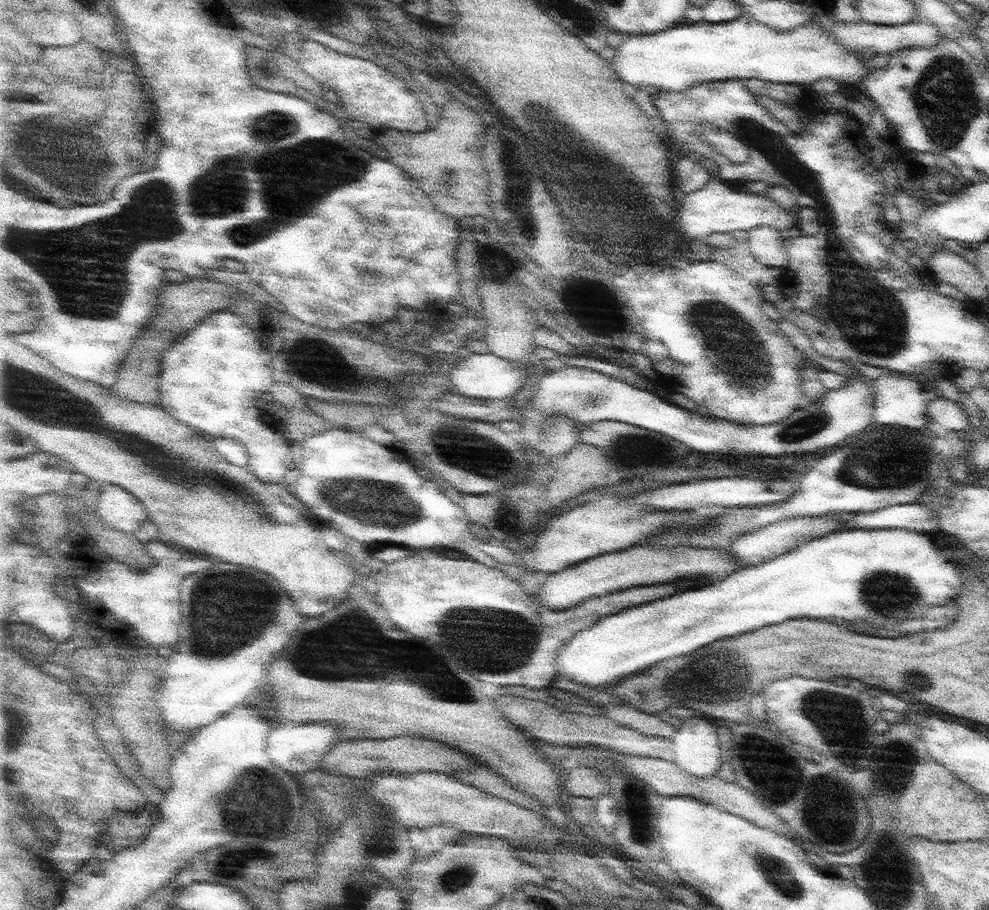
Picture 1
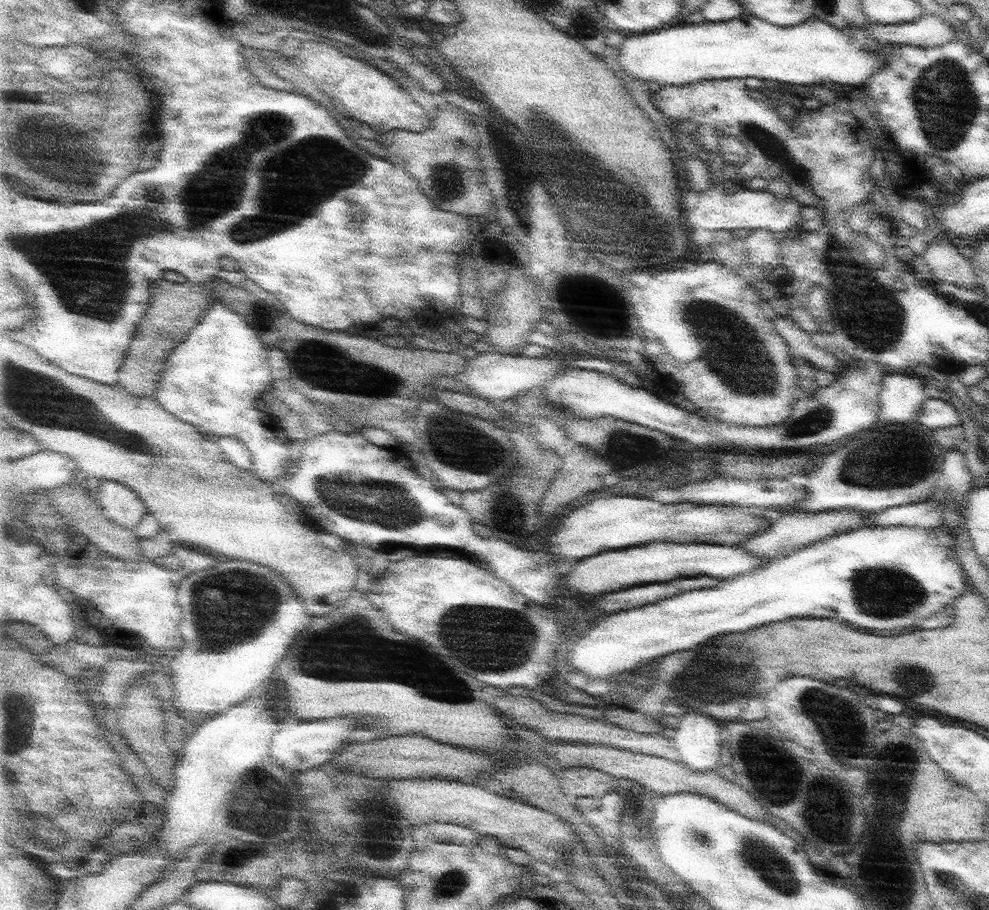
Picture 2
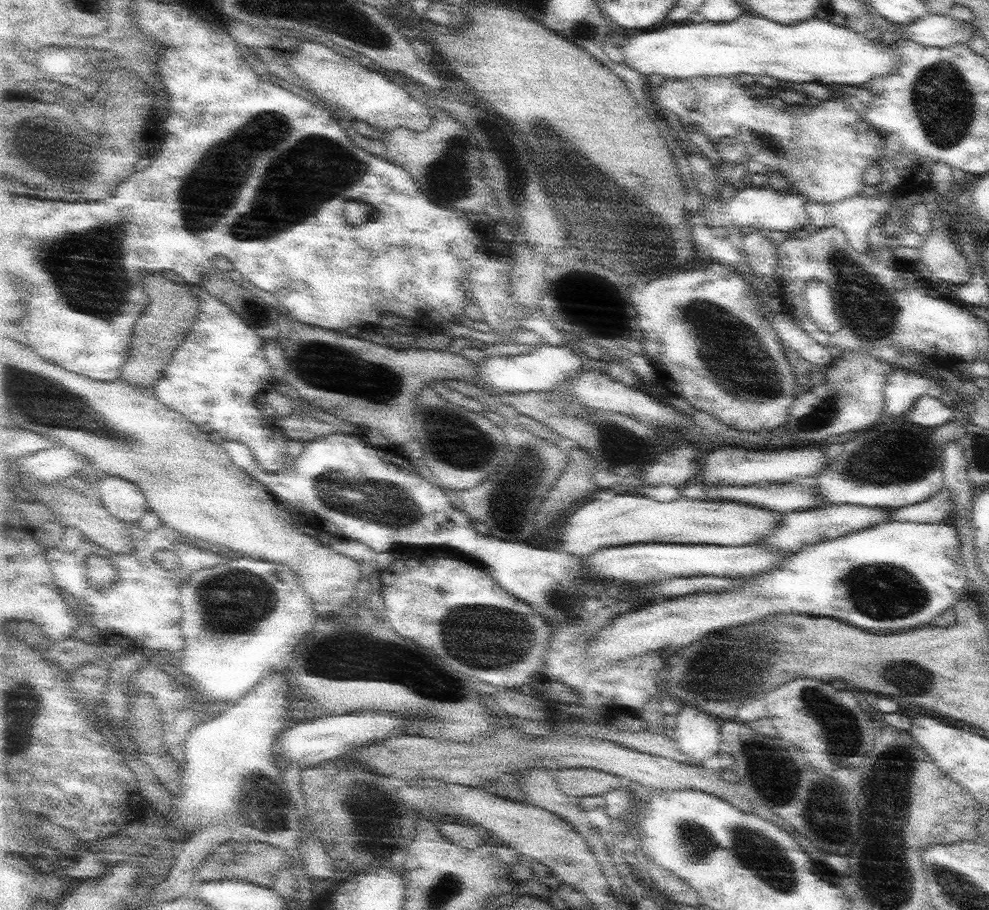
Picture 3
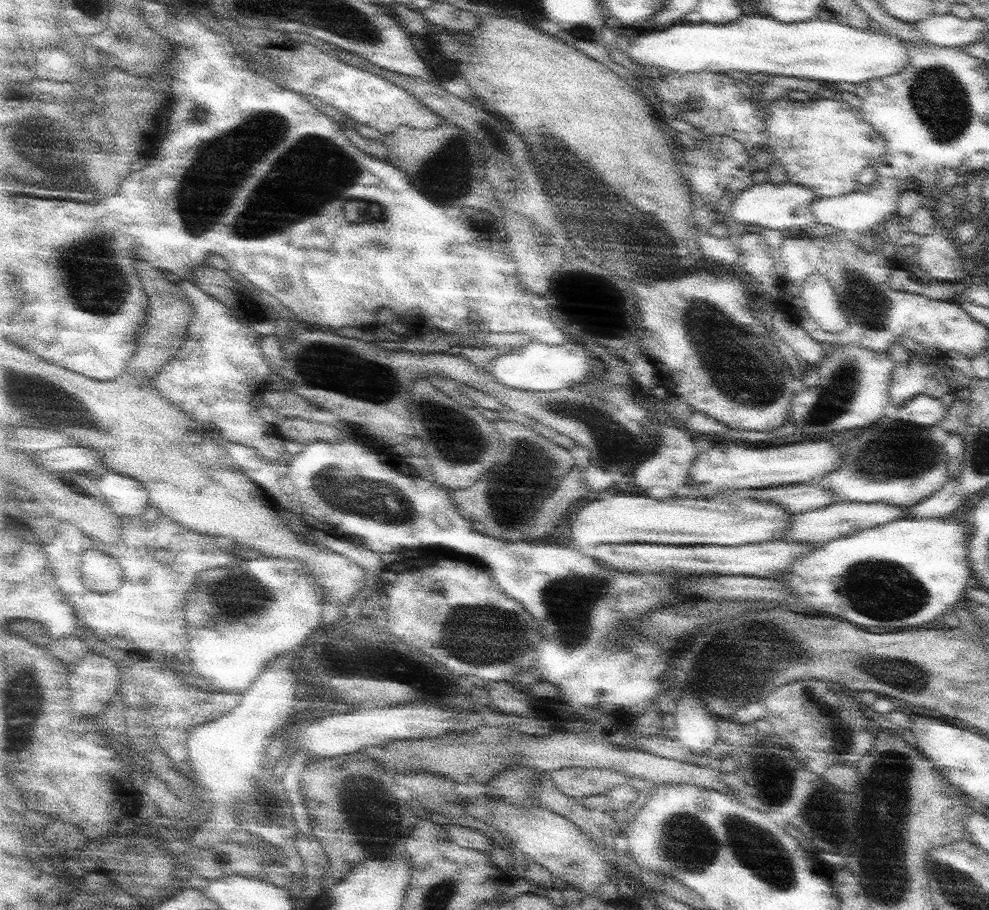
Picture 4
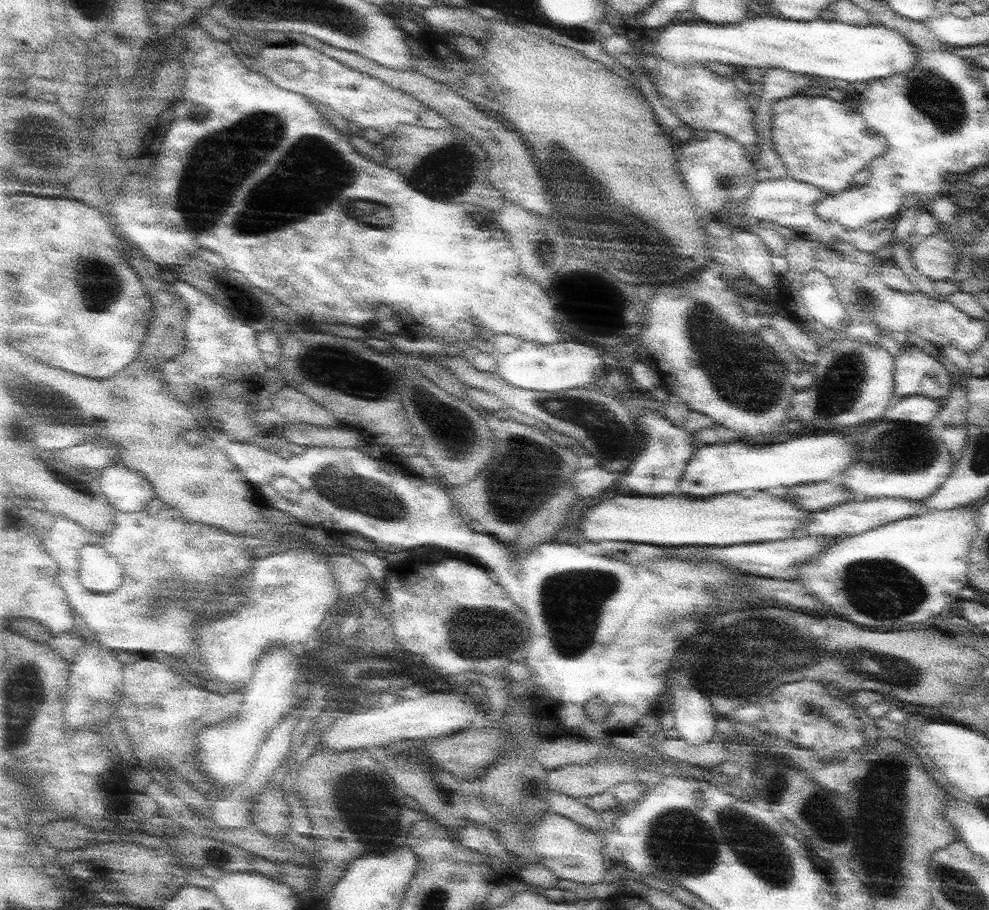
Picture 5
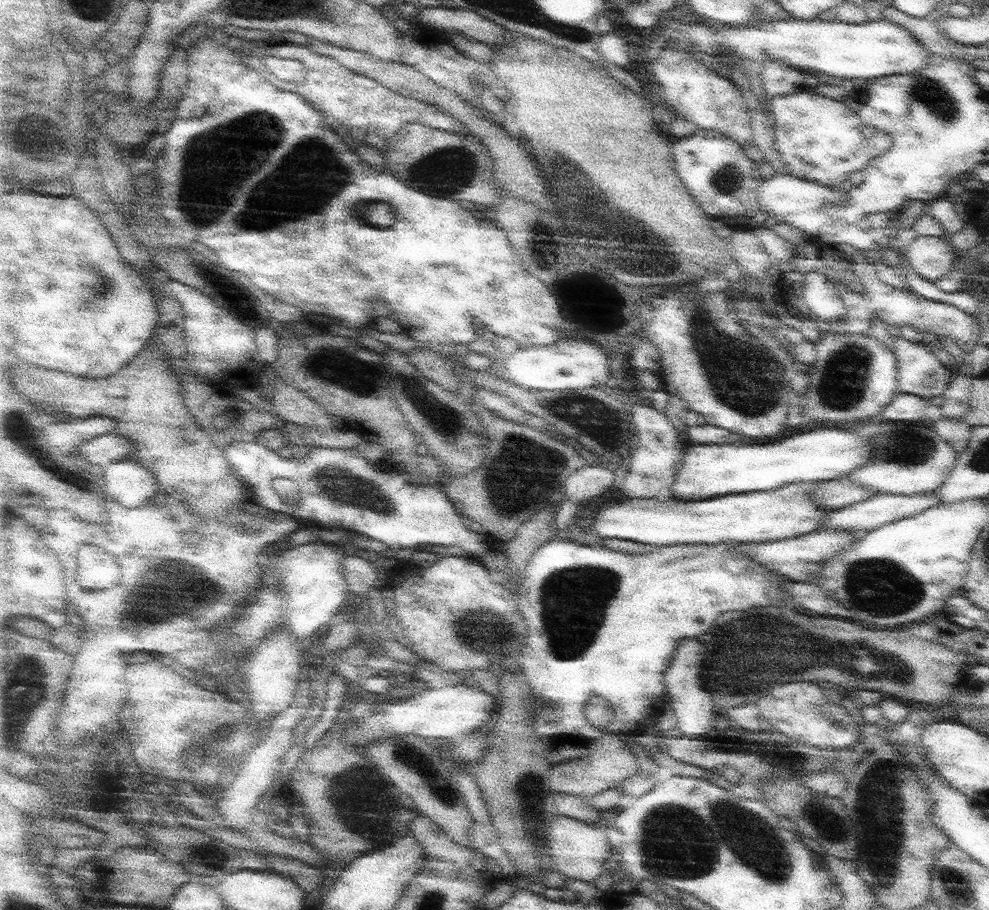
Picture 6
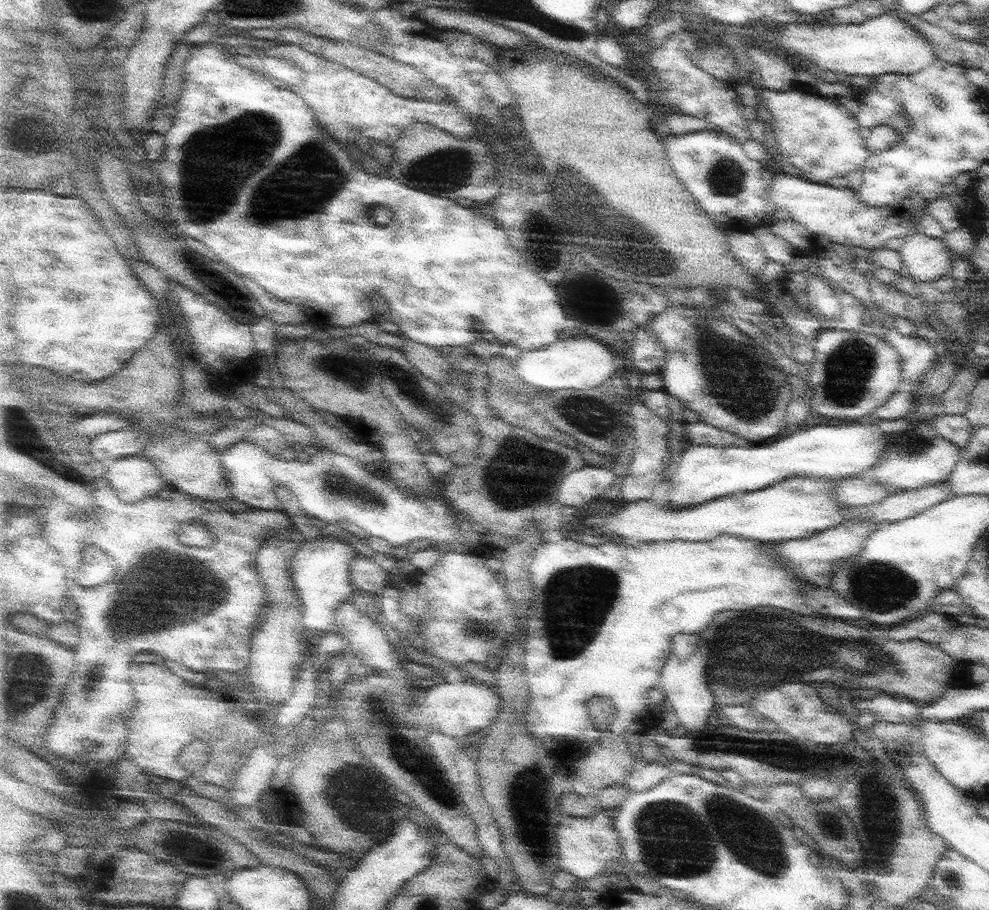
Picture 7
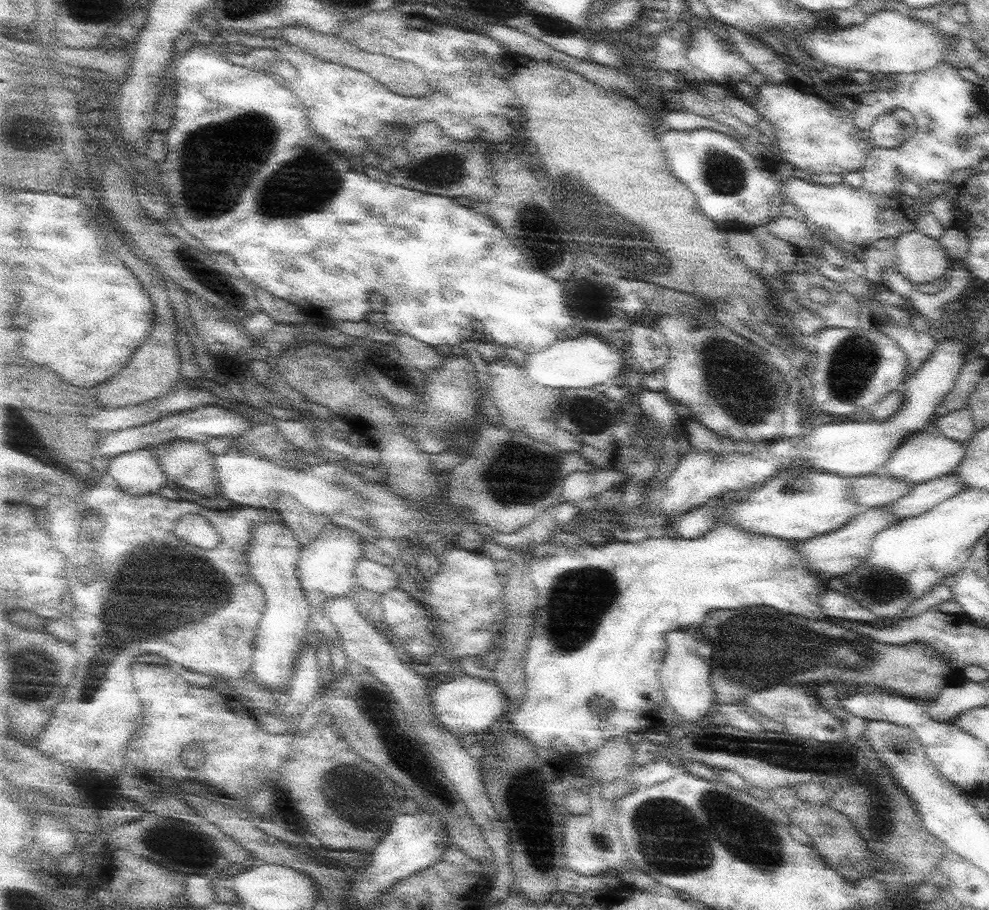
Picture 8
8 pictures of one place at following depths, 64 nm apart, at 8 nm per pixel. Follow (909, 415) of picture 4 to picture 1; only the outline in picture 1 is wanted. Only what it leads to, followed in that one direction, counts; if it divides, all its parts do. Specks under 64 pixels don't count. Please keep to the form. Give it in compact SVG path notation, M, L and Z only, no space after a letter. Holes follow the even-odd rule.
M936 397L928 404L928 413L930 413L930 422L937 422L950 431L966 433L971 426L968 412L964 410L964 404L959 400Z

